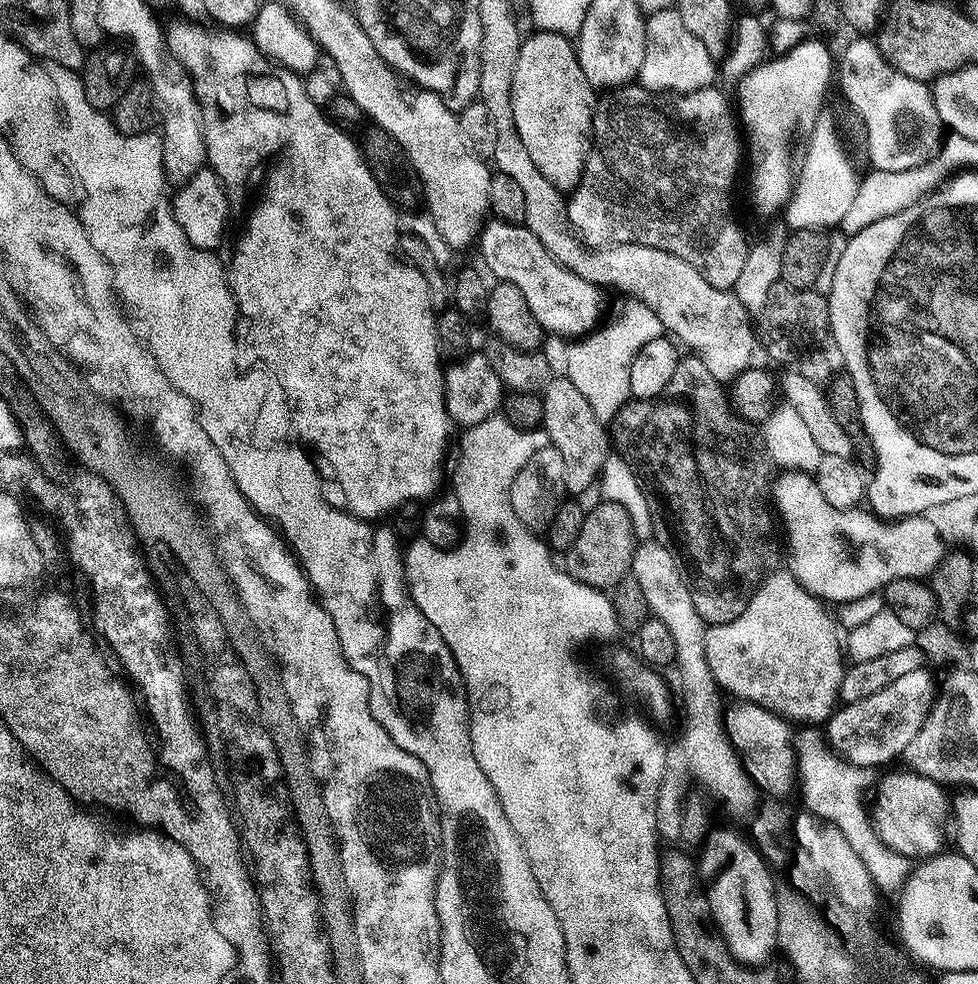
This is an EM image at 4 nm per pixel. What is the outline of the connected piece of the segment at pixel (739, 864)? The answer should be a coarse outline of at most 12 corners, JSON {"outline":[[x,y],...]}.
{"outline":[[709,831],[712,920],[736,963],[778,948],[777,881],[747,839]]}

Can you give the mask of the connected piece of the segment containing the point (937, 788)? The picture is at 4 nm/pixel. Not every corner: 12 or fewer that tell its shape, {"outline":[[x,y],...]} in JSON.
{"outline":[[911,770],[880,784],[875,829],[910,860],[945,847],[952,804]]}

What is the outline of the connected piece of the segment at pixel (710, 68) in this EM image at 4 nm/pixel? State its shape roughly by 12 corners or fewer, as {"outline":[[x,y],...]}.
{"outline":[[675,7],[644,21],[641,88],[713,87],[714,54]]}

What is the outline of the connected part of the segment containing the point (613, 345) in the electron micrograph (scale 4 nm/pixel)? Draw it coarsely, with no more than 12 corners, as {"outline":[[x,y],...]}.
{"outline":[[640,324],[573,346],[566,375],[611,422],[632,396]]}

